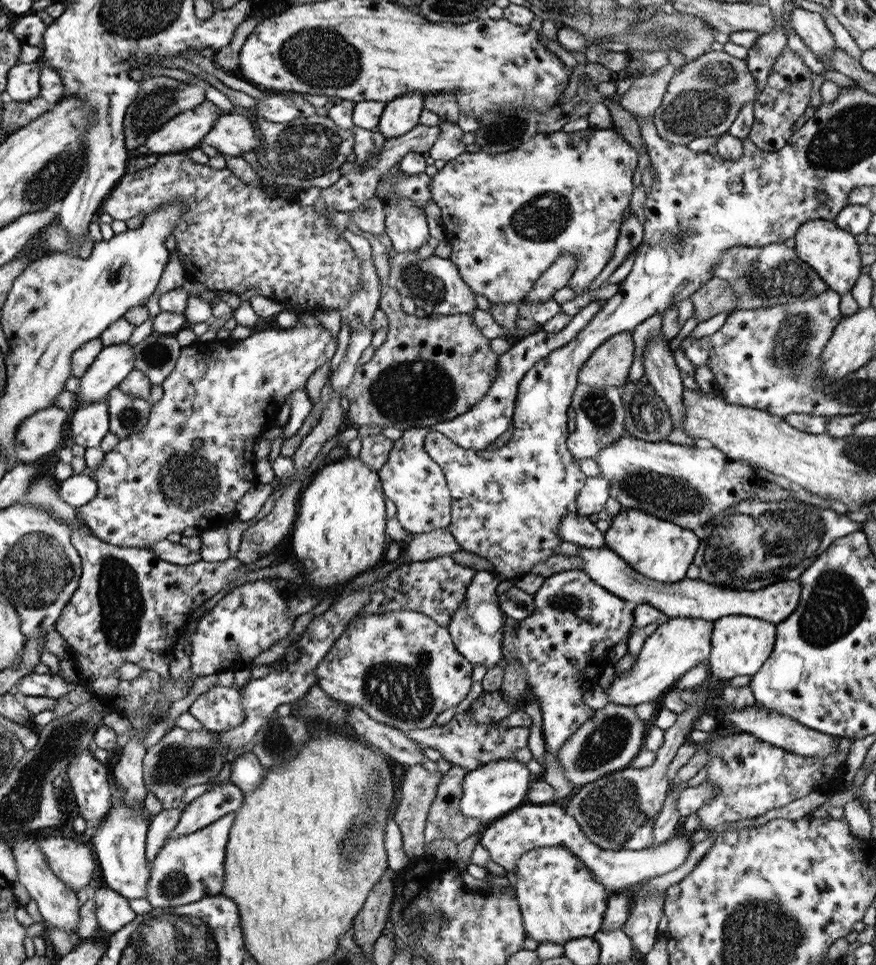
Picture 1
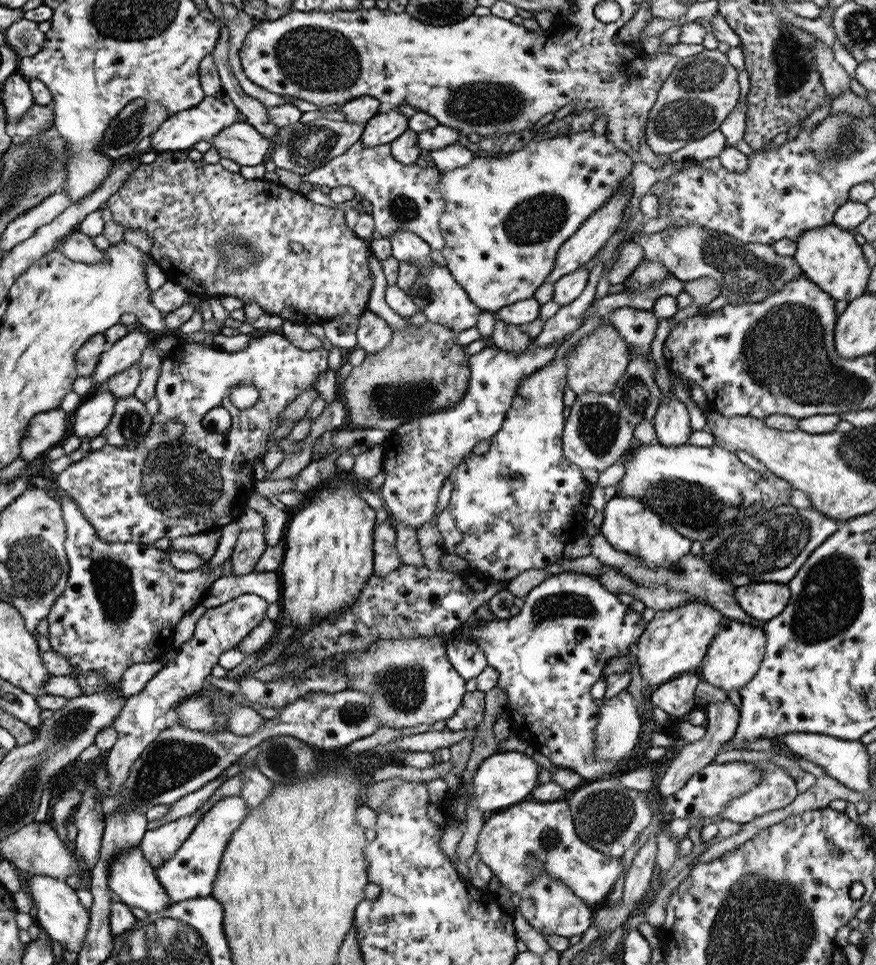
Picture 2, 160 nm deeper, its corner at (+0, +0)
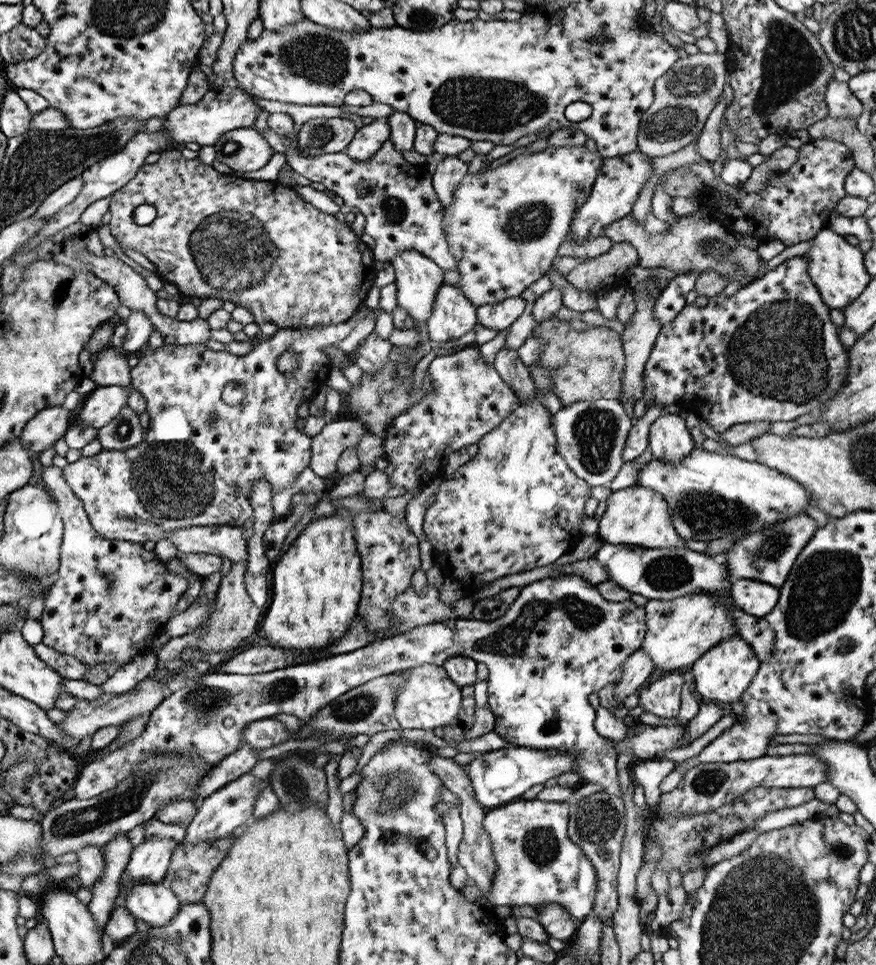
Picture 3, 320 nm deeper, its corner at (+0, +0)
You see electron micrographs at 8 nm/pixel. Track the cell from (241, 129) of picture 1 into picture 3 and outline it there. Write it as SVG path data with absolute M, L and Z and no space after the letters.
M254 126L227 132L215 145L215 152L218 162L242 173L260 170L274 154Z

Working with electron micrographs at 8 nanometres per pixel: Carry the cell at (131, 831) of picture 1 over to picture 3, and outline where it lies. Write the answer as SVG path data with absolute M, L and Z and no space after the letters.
M129 880L125 884L127 892L127 900L124 906L129 913L138 920L147 922L149 926L159 930L161 927L167 926L169 922L175 918L182 904L175 892L164 882L148 882L147 880Z

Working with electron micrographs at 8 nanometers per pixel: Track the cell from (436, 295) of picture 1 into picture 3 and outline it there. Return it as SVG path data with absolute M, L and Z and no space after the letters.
M442 284L427 320L428 334L434 342L458 340L477 327L476 305L456 286Z

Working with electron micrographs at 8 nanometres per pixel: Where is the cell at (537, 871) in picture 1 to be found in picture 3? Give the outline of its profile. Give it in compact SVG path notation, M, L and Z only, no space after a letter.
M555 902L543 904L536 910L538 922L544 927L549 938L569 942L576 936L580 922L572 920L565 908L562 908L559 904Z

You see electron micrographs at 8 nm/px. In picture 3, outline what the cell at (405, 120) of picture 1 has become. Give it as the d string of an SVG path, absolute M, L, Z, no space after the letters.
M386 117L374 118L372 123L356 131L355 139L345 149L346 155L356 162L364 162L376 156L382 144L392 136L391 125Z

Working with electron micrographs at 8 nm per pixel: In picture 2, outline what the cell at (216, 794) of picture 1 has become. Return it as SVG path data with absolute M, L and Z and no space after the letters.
M193 812L178 820L164 823L156 829L147 830L139 847L143 849L143 855L154 869L163 866L177 854L177 850L195 830L195 826L205 814L206 812L196 815Z

